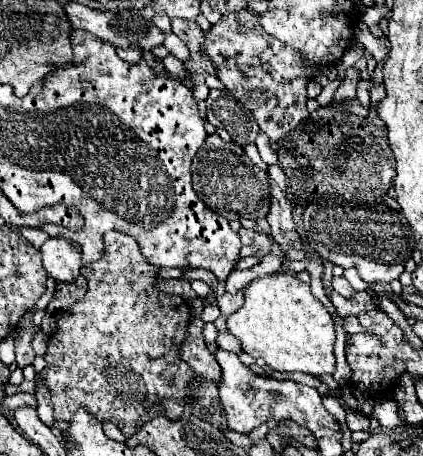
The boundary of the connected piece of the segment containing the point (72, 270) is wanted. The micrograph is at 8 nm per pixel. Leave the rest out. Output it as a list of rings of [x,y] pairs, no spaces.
[[[63,236],[49,238],[41,246],[41,256],[43,256],[43,268],[57,282],[75,280],[79,276],[79,268],[83,266],[81,248],[77,248],[73,242],[65,240]]]

